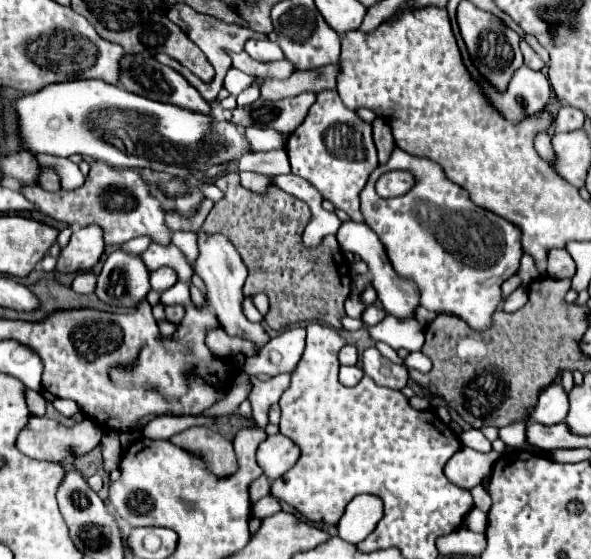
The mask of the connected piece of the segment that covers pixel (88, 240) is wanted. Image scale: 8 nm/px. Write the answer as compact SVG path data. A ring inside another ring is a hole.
M90 224L78 228L68 246L62 248L56 268L60 272L86 272L100 260L104 246L104 232L100 226Z

